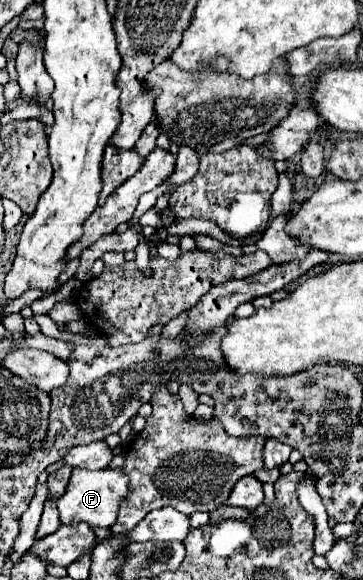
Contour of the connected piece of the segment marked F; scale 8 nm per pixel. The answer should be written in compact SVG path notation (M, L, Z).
M74 468L72 478L68 482L68 488L58 500L58 510L60 510L60 522L70 526L78 522L94 526L106 526L110 528L118 516L118 506L126 496L128 488L128 476L118 468L118 470L86 470L86 468Z

